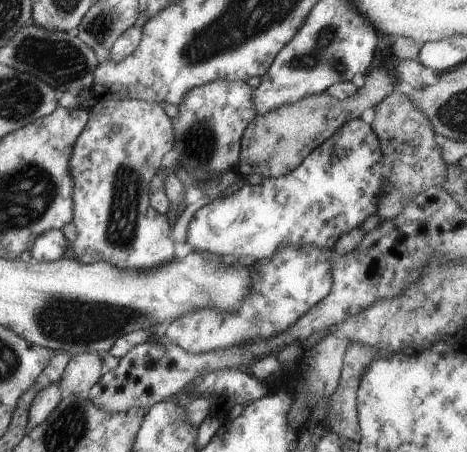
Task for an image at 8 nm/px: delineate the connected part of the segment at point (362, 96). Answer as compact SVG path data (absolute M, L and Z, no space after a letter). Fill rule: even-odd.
M391 62L381 65L381 67L375 67L367 75L365 86L348 99L338 100L326 92L307 95L303 99L299 99L297 103L281 105L270 113L256 116L255 120L249 123L245 135L242 137L238 174L242 177L257 174L263 178L279 178L281 175L287 176L294 172L310 156L311 151L322 145L329 137L334 136L339 129L343 128L343 125L360 118L365 110L375 108L385 97L399 88L390 65ZM271 161L277 163L277 169L273 169L273 171L269 167Z

